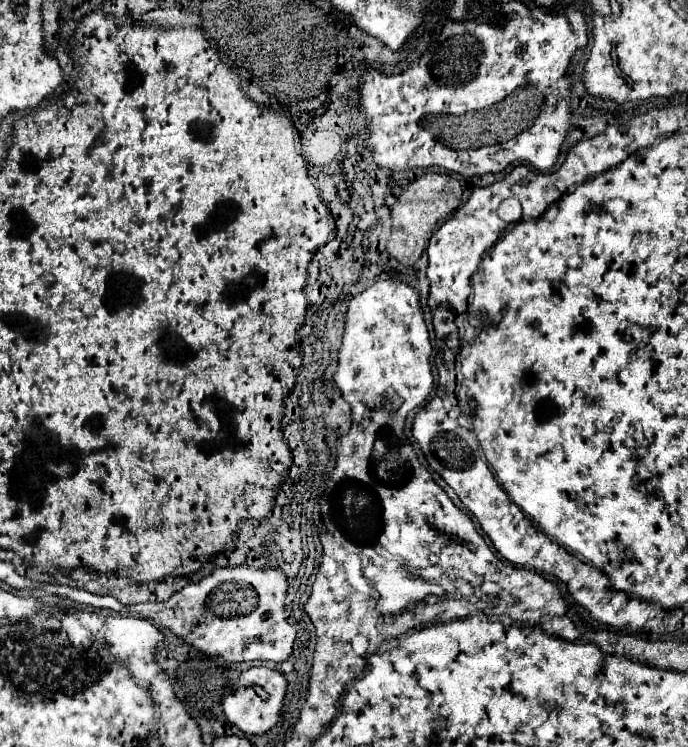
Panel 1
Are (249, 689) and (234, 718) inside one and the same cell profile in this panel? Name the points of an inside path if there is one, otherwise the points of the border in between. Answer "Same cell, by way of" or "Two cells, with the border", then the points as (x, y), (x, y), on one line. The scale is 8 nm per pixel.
Same cell, by way of (241, 704)

